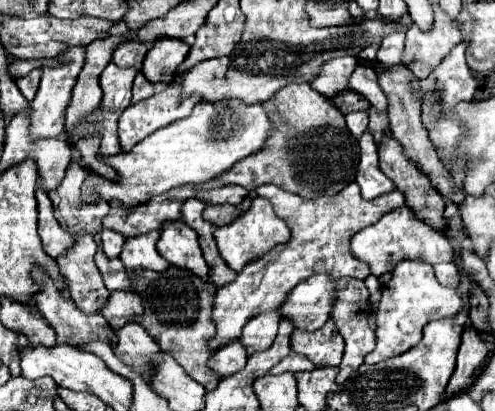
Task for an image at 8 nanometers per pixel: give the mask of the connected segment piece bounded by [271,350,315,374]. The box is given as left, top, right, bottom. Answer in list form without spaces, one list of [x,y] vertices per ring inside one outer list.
[[[289,352],[277,366],[271,368],[271,374],[281,374],[281,372],[301,372],[301,370],[313,370],[315,366],[311,364],[311,360],[303,354],[297,352]]]

